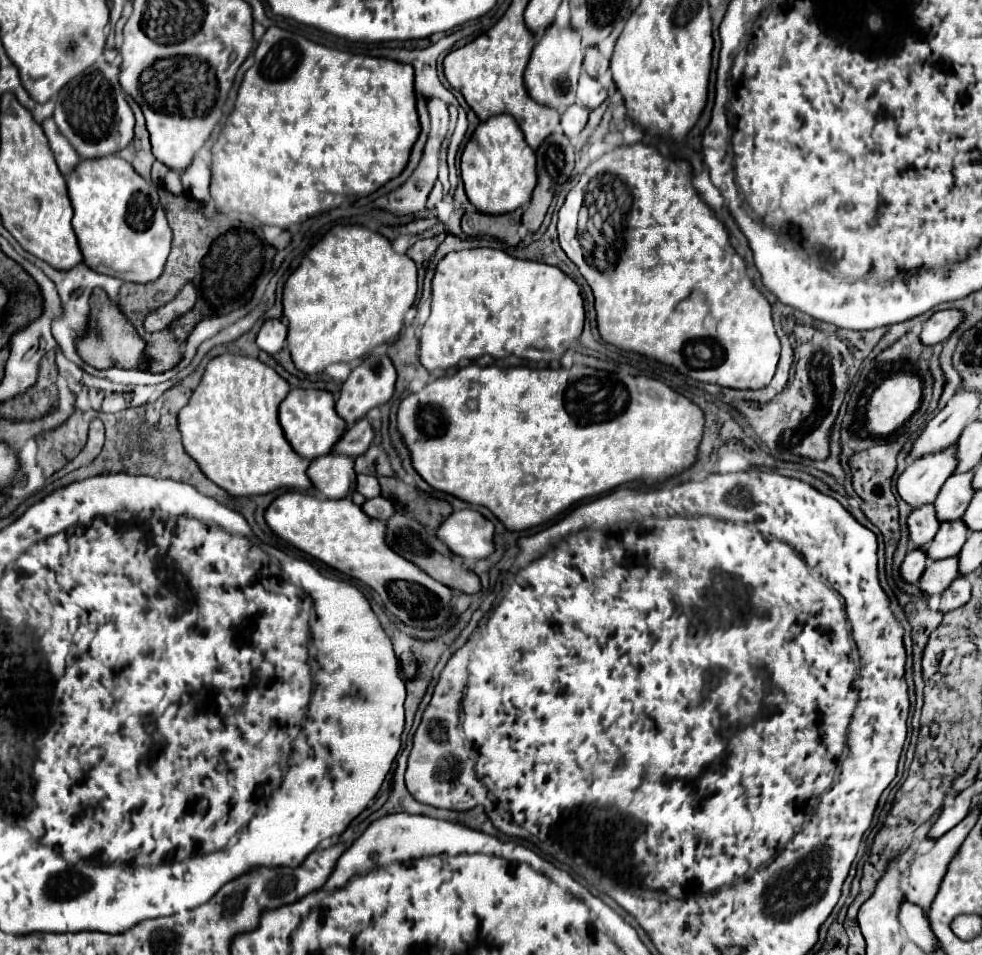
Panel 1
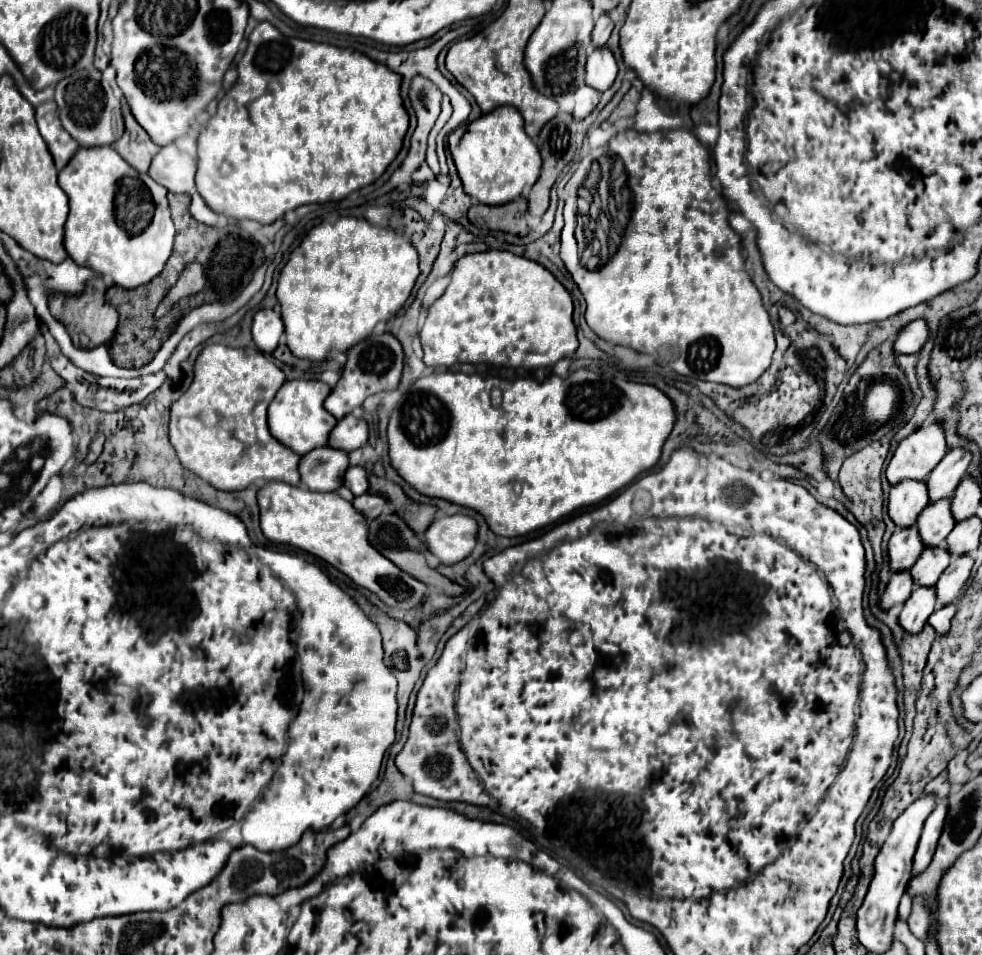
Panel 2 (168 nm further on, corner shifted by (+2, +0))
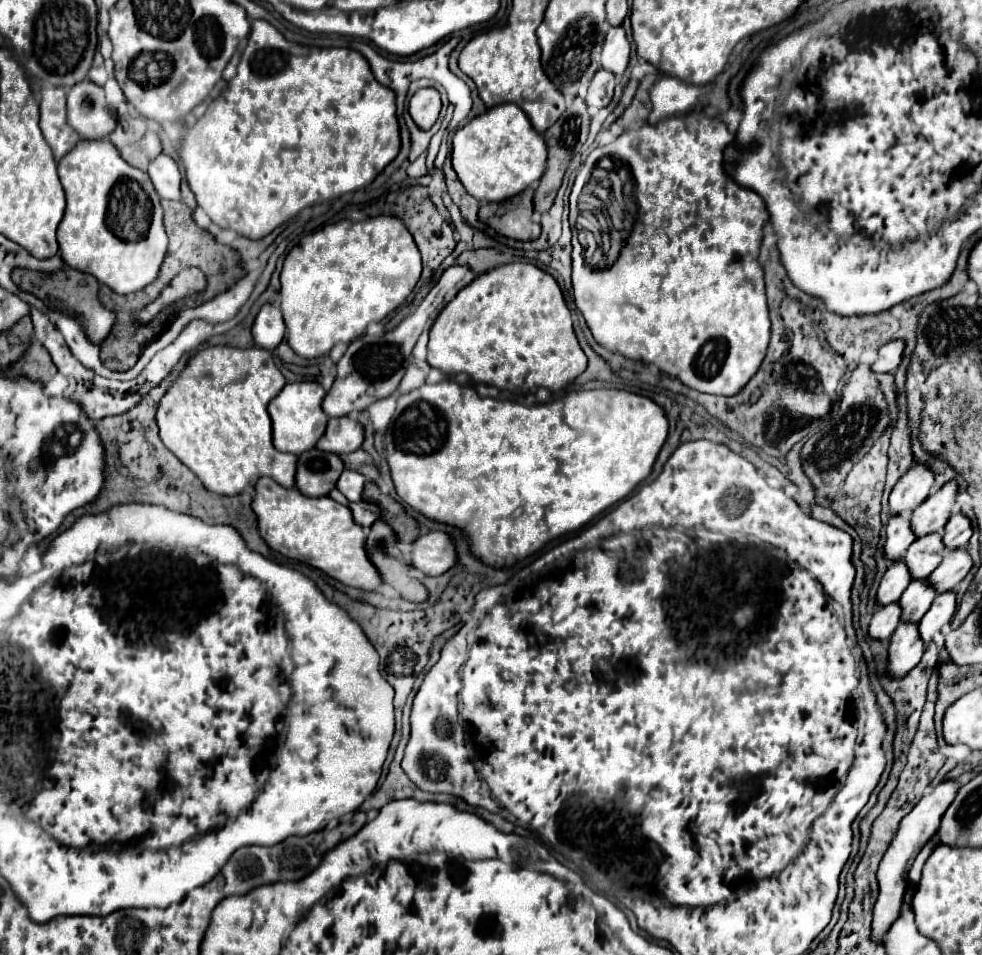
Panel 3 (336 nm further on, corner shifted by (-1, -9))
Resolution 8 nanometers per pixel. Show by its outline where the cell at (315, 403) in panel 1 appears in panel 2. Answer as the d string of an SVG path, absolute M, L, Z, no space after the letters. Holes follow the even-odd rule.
M290 380L284 382L276 398L268 406L268 424L272 436L294 450L296 454L306 454L308 448L320 448L328 444L328 434L336 426L336 418L324 410L324 398L328 398L330 386L318 380Z

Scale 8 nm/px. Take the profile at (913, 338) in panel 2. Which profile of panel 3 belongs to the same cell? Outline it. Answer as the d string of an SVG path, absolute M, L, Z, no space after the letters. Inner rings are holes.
M891 341L887 345L883 345L879 349L879 357L877 361L871 365L873 373L891 373L897 369L897 365L901 363L901 355L903 355L903 341Z

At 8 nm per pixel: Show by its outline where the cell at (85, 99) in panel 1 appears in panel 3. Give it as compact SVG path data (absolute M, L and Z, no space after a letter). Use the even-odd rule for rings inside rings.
M87 79L71 87L67 95L67 119L83 139L109 137L117 127L115 107L105 101L103 87Z

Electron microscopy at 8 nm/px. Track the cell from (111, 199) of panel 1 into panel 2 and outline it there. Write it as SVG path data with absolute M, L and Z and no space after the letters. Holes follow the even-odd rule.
M110 146L80 148L58 174L58 184L70 200L64 248L78 266L108 276L124 288L138 288L160 274L174 242L164 186L148 174L138 174Z

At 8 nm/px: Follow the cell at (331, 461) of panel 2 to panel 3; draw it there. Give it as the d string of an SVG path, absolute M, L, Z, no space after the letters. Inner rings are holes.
M319 449L305 451L297 459L295 487L307 497L329 495L343 469L343 461L337 455Z

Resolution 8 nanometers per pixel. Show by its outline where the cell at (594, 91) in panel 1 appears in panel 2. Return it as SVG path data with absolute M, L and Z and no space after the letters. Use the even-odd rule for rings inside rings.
M594 50L586 62L584 84L592 86L596 92L606 92L618 74L616 58L610 50Z

